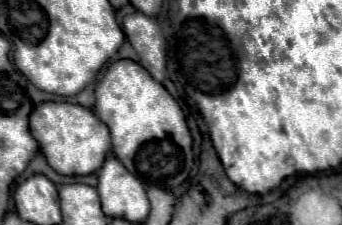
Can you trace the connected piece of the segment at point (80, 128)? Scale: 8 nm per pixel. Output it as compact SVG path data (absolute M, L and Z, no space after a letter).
M47 101L33 109L29 119L31 135L39 141L41 153L47 163L61 175L89 175L95 173L109 151L109 131L107 125L97 119L97 115L81 105Z

